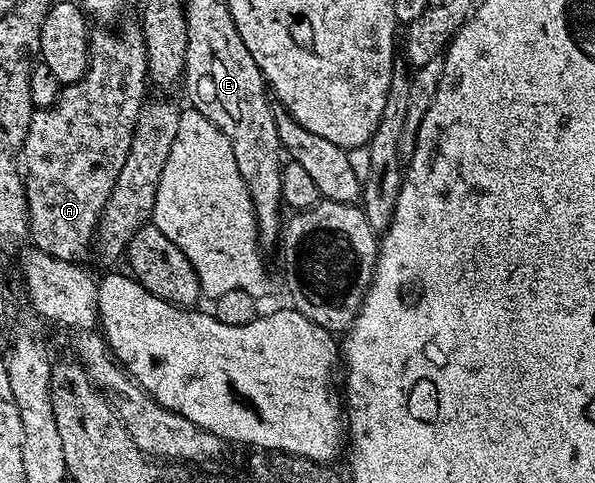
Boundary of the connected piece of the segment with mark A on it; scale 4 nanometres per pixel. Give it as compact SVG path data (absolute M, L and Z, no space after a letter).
M137 24L126 25L119 33L113 33L110 27L98 27L90 35L90 62L86 68L86 74L76 85L65 86L59 92L57 99L48 106L38 107L33 110L31 122L28 123L27 137L24 139L21 160L24 162L24 178L27 195L27 211L29 213L29 244L35 250L48 254L56 260L81 262L81 257L91 252L94 232L98 225L98 219L105 203L112 195L112 189L116 184L120 169L128 156L129 144L132 143L133 129L136 127L137 116L140 115L141 107L147 100L148 78L146 76L146 48L142 38L142 30Z

